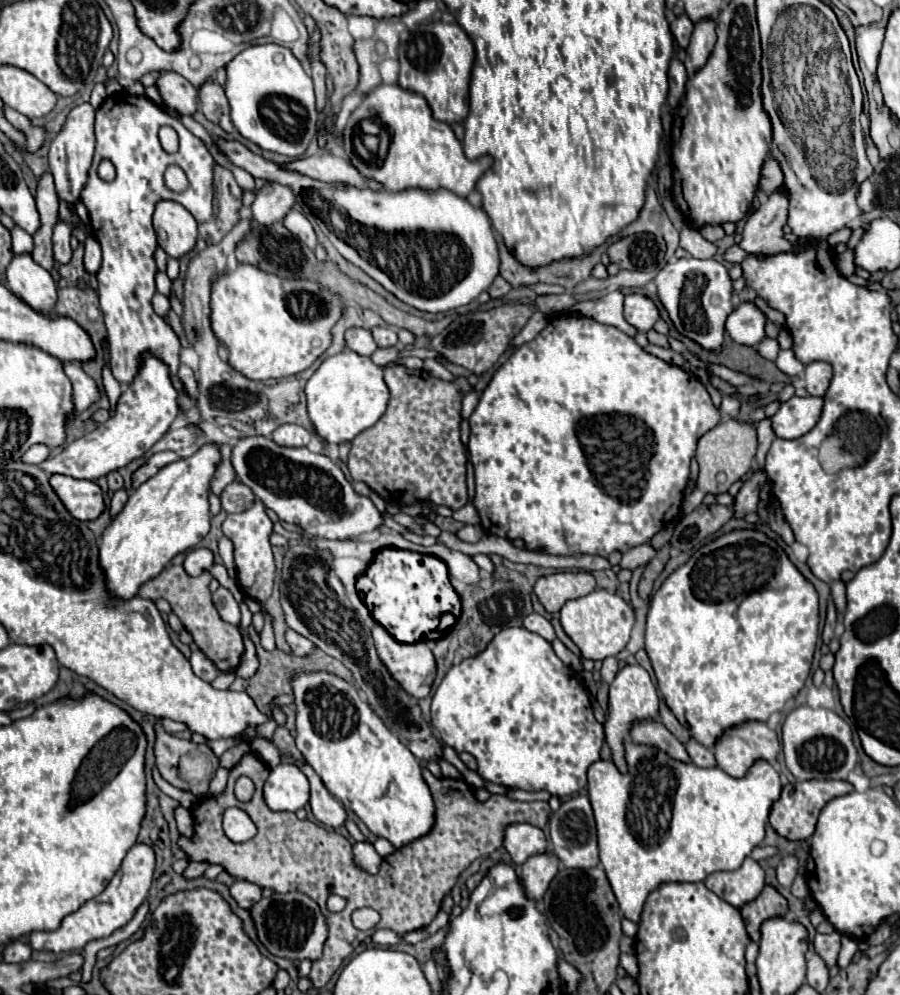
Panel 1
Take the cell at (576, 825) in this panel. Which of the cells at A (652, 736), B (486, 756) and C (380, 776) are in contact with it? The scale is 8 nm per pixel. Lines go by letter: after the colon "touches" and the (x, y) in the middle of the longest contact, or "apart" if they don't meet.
A: apart
B: touches (571, 795)
C: apart

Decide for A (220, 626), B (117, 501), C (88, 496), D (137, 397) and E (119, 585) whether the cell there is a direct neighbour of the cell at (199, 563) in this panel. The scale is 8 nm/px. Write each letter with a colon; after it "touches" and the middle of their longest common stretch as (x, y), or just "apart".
A: touches (190, 574)
B: apart
C: apart
D: apart
E: touches (192, 548)

